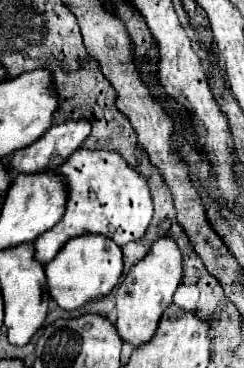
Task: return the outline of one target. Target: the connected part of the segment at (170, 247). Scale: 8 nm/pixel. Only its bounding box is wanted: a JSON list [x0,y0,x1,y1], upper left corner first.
[116,236,182,348]

